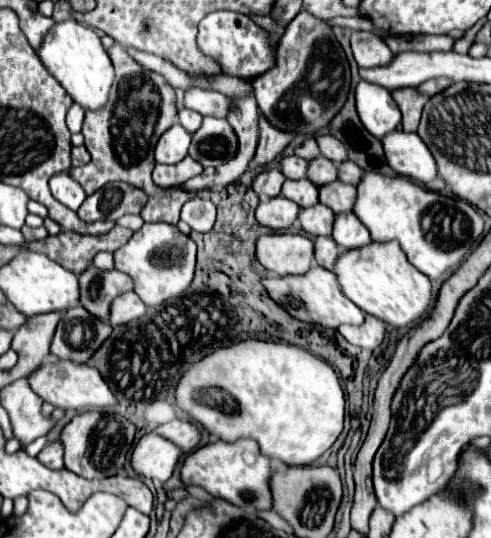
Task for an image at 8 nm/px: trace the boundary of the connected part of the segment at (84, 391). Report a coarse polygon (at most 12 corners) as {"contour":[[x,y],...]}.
{"contour":[[42,363],[28,385],[46,403],[84,411],[116,399],[90,365]]}

